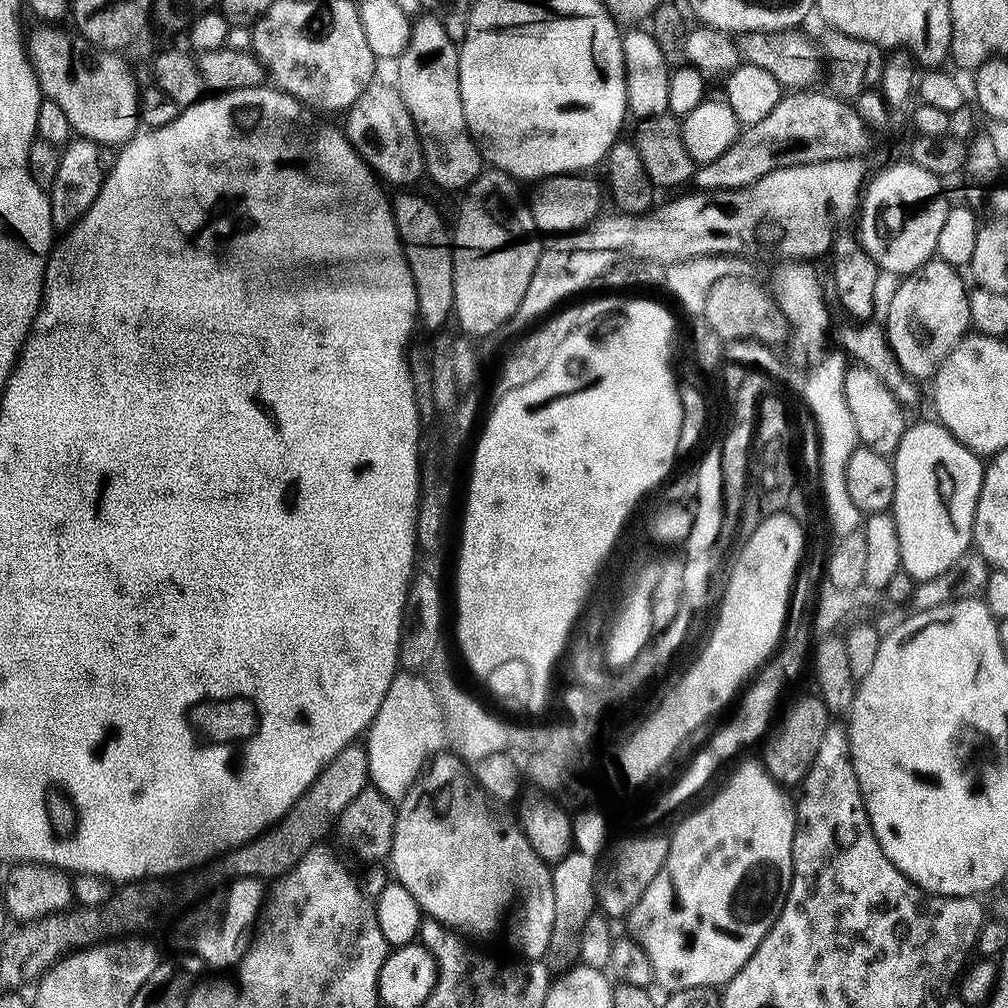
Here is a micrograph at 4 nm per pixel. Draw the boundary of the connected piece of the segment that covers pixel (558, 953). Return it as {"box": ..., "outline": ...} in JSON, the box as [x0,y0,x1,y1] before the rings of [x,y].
{"box":[550,854,596,970],"outline":[[[569,854],[562,857],[561,860],[555,861],[551,868],[550,903],[553,908],[553,934],[550,964],[553,969],[562,968],[560,970],[564,970],[573,963],[573,961],[571,962],[572,959],[577,959],[582,943],[580,935],[584,929],[584,924],[594,912],[594,905],[596,904],[594,864],[587,856]]]}

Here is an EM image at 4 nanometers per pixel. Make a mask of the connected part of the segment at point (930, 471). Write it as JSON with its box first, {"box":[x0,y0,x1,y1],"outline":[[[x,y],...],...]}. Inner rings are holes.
{"box":[890,422,985,581],"outline":[[[939,422],[905,427],[904,437],[900,439],[894,453],[896,489],[890,508],[894,513],[900,543],[900,563],[913,581],[928,581],[947,574],[960,564],[958,562],[963,558],[964,551],[973,547],[976,503],[980,497],[980,488],[984,485],[985,465],[980,464],[980,460],[977,453],[961,444]]]}

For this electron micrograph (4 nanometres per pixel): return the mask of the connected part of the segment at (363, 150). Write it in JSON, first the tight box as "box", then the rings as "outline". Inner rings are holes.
{"box":[343,83,425,186],"outline":[[[395,83],[369,84],[366,91],[347,108],[344,118],[343,135],[385,185],[416,186],[412,184],[425,179],[422,142],[418,138],[414,118],[410,118],[410,110],[406,110],[406,102],[402,102],[402,94]]]}

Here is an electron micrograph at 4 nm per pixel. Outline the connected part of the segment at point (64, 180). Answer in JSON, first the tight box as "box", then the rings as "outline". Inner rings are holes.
{"box":[47,138,114,230],"outline":[[[73,138],[63,145],[54,186],[47,189],[53,229],[67,230],[79,222],[82,214],[86,214],[86,210],[94,206],[98,190],[109,183],[108,171],[111,168],[114,168],[114,152],[109,145],[95,144],[92,140],[79,138]]]}

